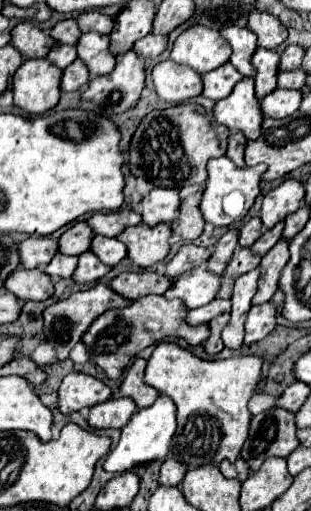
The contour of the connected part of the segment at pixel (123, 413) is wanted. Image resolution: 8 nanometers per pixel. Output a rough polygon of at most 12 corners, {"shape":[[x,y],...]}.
{"shape":[[109,398],[91,408],[93,428],[123,428],[131,398]]}

